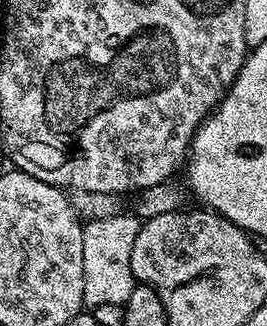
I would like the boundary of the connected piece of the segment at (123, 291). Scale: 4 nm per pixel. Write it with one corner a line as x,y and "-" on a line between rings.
132,213
88,220
83,226
83,277
85,278
86,308
99,305
123,305
131,297
135,280
131,273
131,249
142,220

